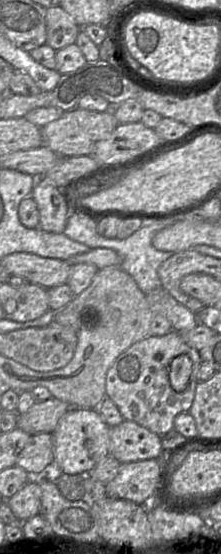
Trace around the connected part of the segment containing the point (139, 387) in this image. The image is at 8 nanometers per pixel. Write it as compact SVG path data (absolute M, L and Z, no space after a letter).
M172 330L163 336L149 335L115 359L106 374L106 397L115 403L124 420L134 421L153 433L164 435L173 429L178 414L189 412L199 382L201 362L199 351L191 347L181 333Z

